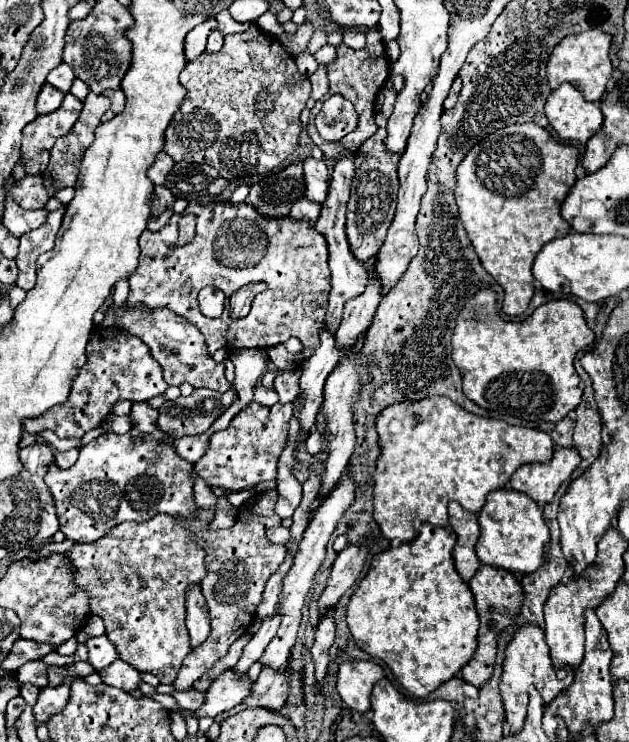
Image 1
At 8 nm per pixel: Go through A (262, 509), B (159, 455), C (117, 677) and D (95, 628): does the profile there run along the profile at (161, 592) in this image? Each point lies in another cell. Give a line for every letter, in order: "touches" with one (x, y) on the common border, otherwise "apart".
A: touches (198, 543)
B: touches (127, 521)
C: touches (130, 664)
D: touches (102, 621)

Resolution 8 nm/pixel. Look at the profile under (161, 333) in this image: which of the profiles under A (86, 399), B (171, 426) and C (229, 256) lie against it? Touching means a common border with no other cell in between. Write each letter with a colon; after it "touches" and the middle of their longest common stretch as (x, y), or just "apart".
A: touches (149, 351)
B: touches (213, 389)
C: touches (181, 316)

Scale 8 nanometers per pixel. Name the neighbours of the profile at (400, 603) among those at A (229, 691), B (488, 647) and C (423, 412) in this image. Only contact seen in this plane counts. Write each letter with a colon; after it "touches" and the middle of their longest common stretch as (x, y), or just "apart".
A: apart
B: touches (478, 627)
C: touches (419, 531)

